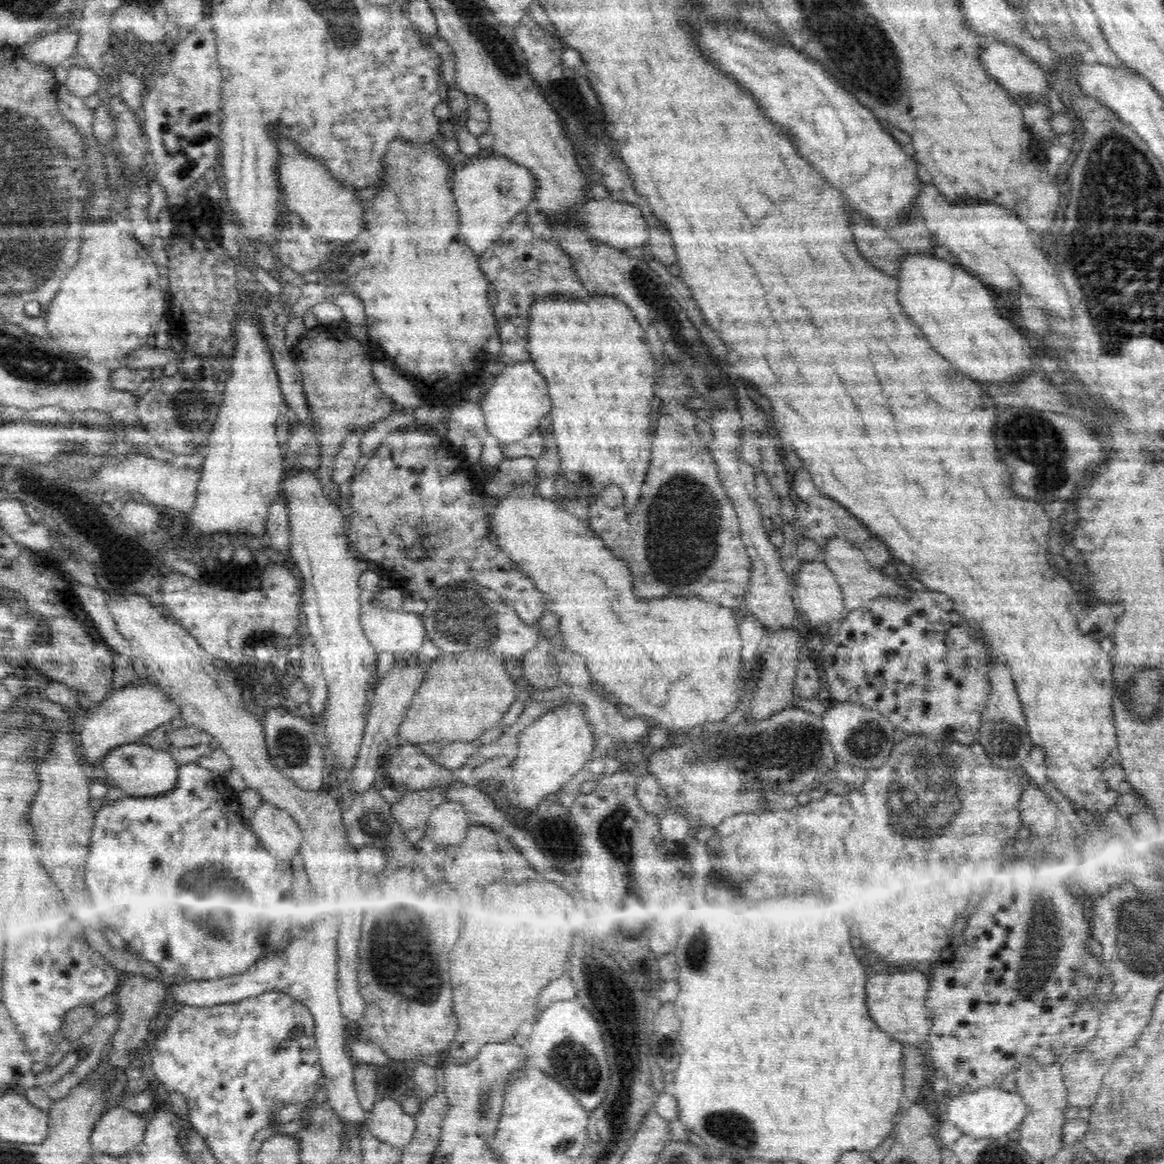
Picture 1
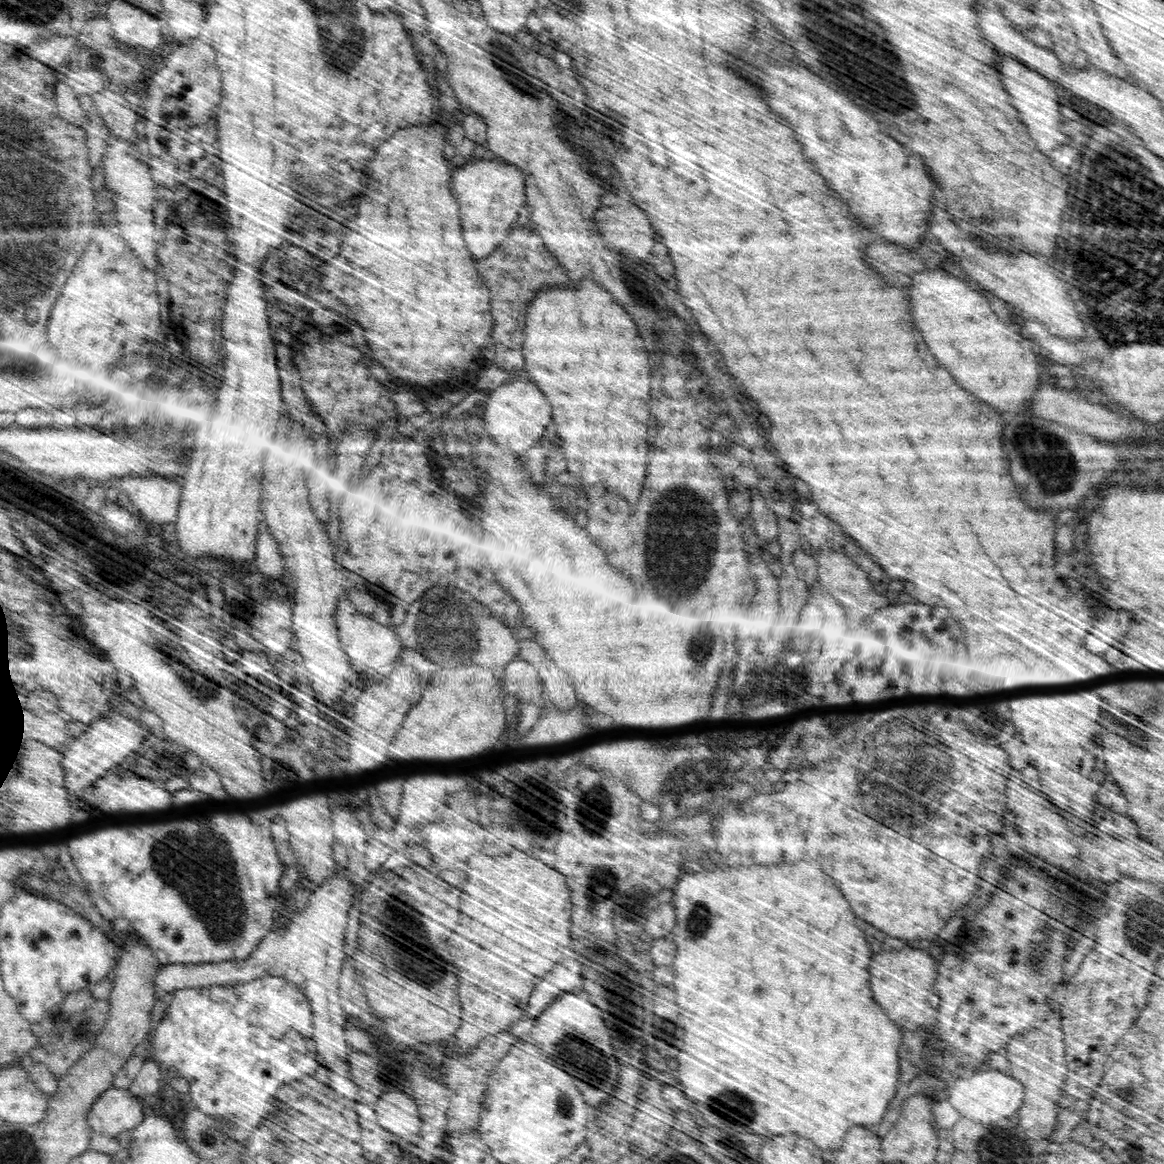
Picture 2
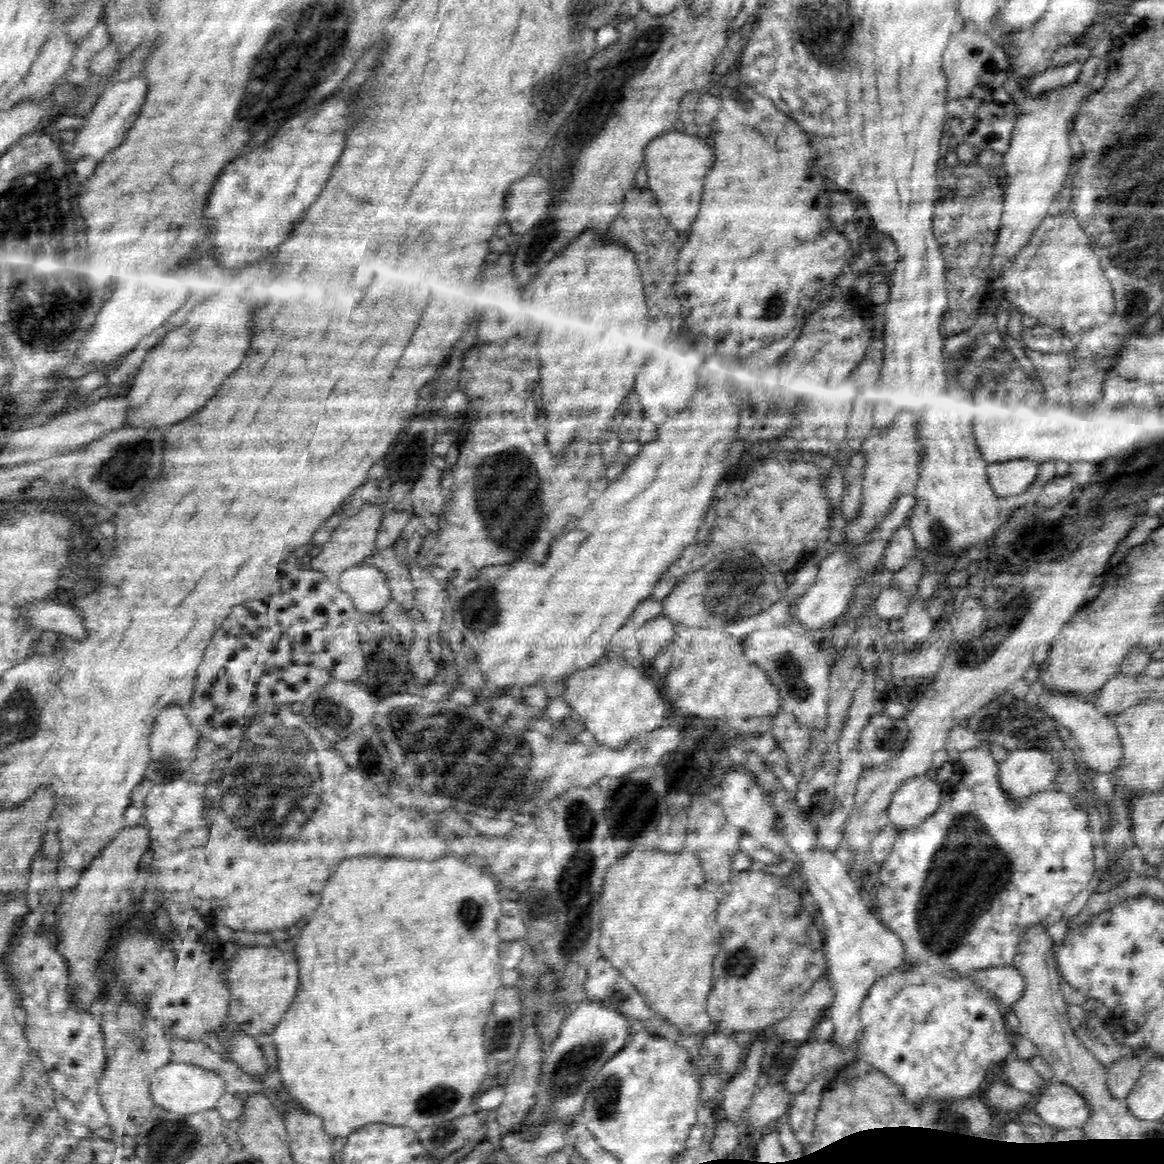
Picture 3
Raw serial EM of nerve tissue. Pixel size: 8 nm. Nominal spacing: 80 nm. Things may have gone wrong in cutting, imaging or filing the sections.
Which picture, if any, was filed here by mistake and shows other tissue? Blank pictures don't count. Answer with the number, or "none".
none

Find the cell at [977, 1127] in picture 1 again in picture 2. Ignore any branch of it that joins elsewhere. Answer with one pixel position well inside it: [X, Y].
[987, 1095]

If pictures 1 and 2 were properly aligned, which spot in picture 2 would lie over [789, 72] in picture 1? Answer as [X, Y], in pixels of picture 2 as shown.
[787, 78]

